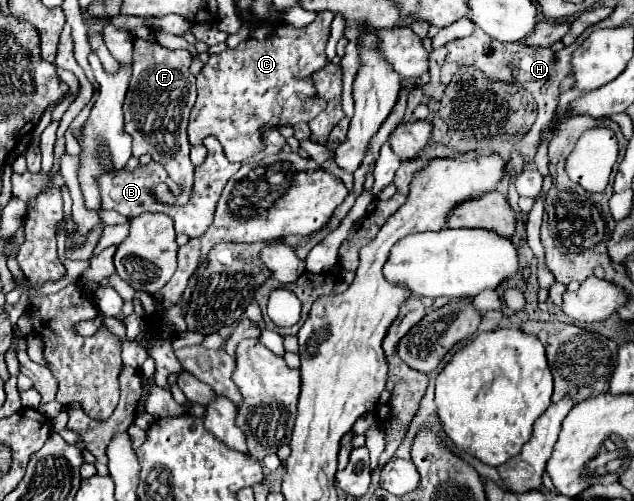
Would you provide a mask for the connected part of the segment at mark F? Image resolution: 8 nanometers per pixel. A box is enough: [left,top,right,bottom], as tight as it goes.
[124,38,196,202]

